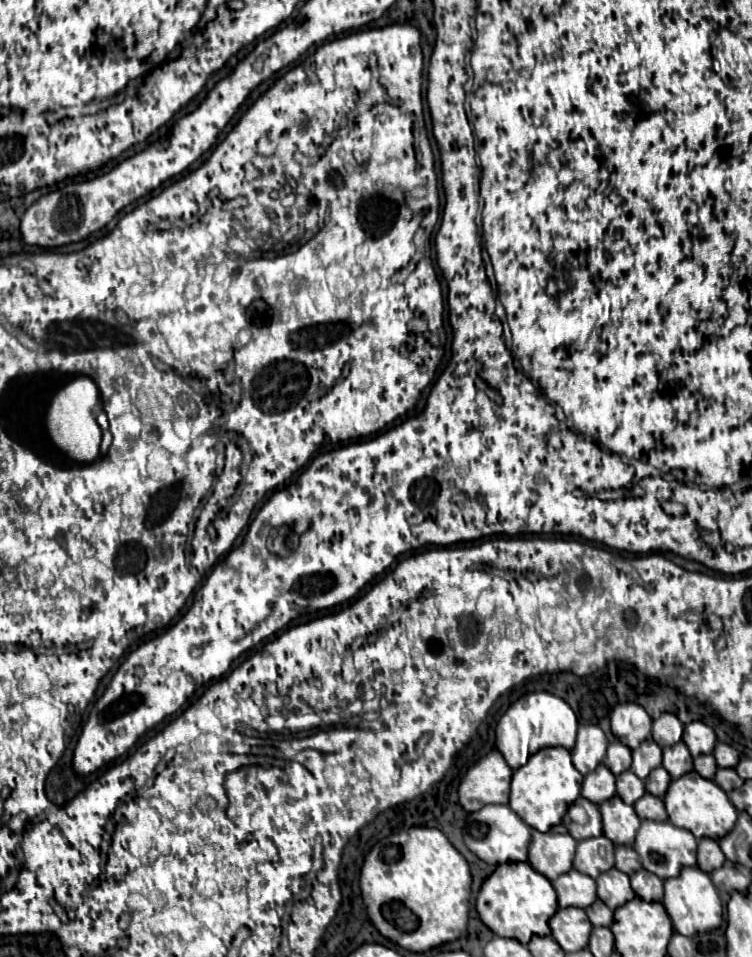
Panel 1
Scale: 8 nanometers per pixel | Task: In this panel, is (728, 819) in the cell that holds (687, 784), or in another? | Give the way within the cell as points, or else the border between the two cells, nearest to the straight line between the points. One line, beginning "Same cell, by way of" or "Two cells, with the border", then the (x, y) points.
Same cell, by way of (720, 806)

